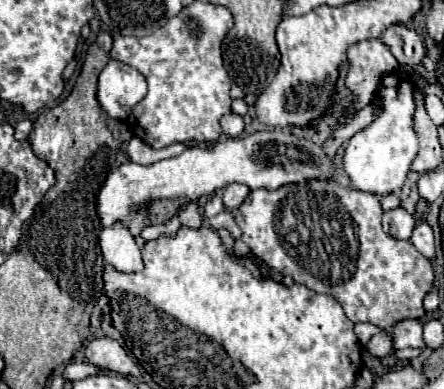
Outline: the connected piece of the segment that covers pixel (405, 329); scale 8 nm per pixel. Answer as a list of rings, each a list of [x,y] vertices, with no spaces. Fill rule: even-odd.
[[[400,320],[398,324],[392,326],[390,336],[392,336],[392,350],[402,350],[402,348],[424,348],[422,340],[422,320]]]

